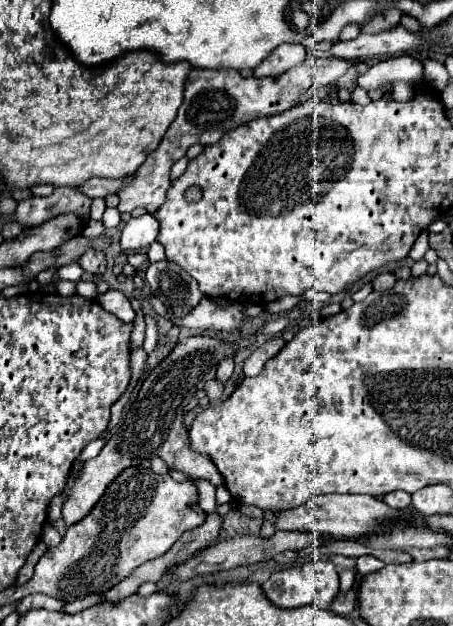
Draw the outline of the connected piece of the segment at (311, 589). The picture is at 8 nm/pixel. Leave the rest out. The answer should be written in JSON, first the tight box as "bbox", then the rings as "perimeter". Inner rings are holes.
{"bbox":[263,561,339,609],"perimeter":[[[311,561],[305,563],[303,567],[289,567],[275,571],[263,585],[263,591],[267,599],[283,609],[293,609],[293,607],[303,607],[303,605],[317,605],[321,609],[329,609],[333,599],[339,593],[339,575],[337,569],[331,561]]]}

